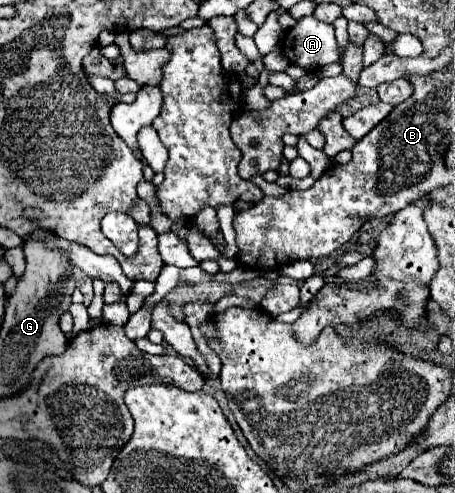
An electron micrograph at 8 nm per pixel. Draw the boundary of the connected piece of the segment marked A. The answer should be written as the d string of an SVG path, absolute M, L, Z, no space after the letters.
M313 16L301 18L283 36L283 54L291 64L315 72L317 68L339 62L339 50L333 26L319 22Z

